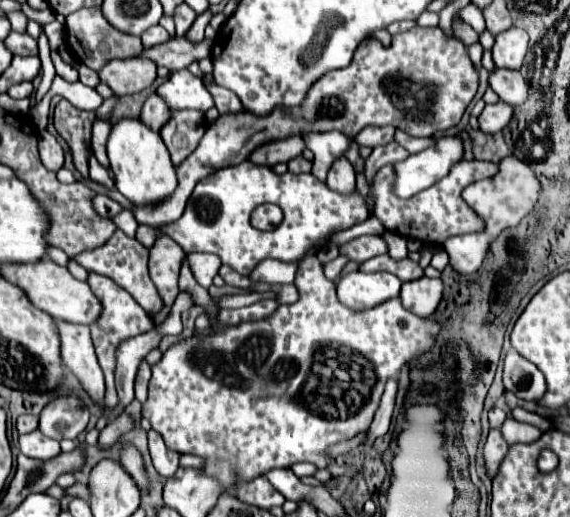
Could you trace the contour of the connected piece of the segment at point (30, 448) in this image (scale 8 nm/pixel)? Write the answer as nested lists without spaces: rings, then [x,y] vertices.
[[[39,430],[19,436],[19,448],[25,456],[37,458],[37,460],[49,460],[49,458],[61,454],[59,442],[43,436]]]

